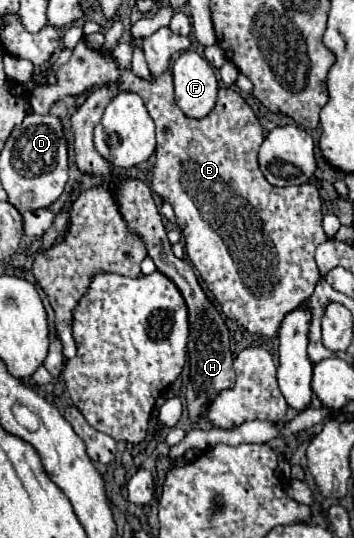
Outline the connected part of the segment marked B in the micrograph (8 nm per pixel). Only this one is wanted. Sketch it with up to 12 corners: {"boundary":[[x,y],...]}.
{"boundary":[[79,40],[37,114],[117,82],[157,126],[151,187],[227,318],[271,338],[319,282],[309,182],[273,188],[263,126],[201,120]]}

